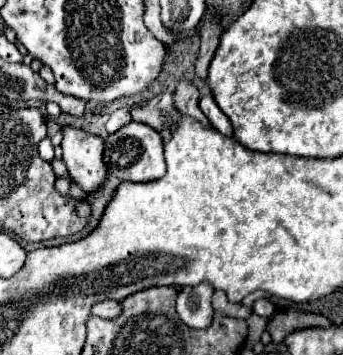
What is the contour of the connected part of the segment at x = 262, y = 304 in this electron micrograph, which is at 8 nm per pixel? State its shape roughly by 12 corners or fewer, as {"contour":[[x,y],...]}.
{"contour":[[258,299],[252,311],[260,317],[272,317],[274,305]]}

